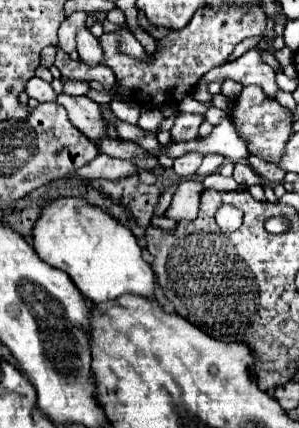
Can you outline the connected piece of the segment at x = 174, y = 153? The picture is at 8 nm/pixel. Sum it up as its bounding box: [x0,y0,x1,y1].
[161,116,249,162]

